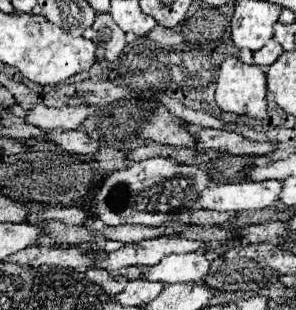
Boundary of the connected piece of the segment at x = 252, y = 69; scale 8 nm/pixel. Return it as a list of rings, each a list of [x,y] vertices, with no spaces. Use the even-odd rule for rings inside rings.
[[[231,56],[223,62],[215,100],[225,112],[239,116],[249,116],[255,120],[267,118],[267,78],[265,72],[255,64],[243,64],[239,58]]]

